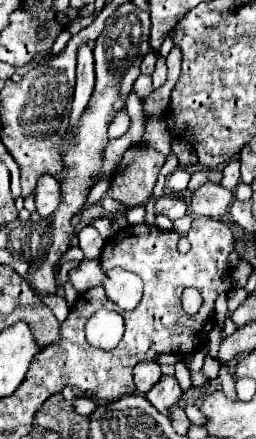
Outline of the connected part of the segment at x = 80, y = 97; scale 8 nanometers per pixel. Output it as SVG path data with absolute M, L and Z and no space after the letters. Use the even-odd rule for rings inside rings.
M82 45L78 49L78 69L76 69L76 93L72 103L72 115L70 115L70 127L78 123L78 117L84 113L90 93L94 89L94 57L92 49L88 45Z

